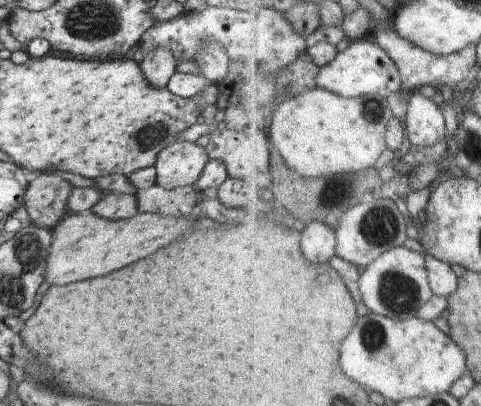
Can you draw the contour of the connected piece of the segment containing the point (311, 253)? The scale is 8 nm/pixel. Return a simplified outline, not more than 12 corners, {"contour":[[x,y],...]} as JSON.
{"contour":[[314,220],[305,228],[303,250],[313,262],[339,255],[338,232]]}

